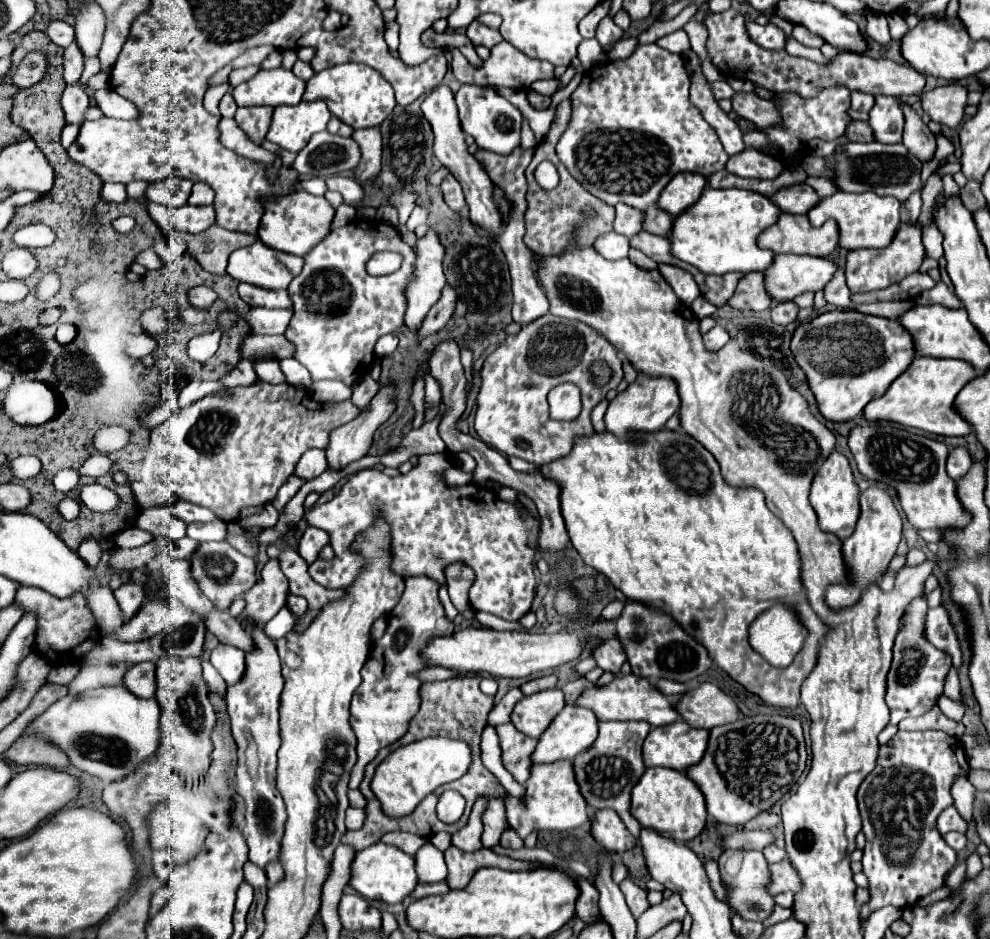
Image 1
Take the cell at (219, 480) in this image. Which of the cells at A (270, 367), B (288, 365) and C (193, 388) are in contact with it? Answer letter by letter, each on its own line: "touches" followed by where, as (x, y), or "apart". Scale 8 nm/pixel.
A: touches (270, 382)
B: touches (296, 386)
C: touches (203, 397)

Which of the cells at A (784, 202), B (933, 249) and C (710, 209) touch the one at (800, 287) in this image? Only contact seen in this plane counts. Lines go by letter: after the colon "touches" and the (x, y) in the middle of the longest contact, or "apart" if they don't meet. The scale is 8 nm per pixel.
A: apart
B: apart
C: touches (771, 262)

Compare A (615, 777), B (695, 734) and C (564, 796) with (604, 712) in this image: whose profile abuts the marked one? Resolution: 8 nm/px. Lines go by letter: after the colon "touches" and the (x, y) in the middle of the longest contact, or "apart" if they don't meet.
A: touches (628, 720)
B: touches (667, 724)
C: apart

